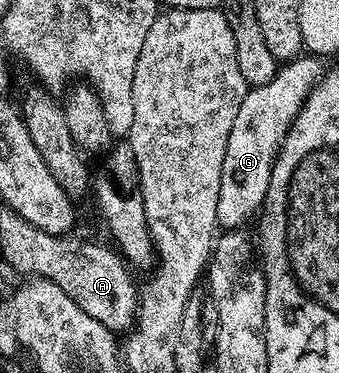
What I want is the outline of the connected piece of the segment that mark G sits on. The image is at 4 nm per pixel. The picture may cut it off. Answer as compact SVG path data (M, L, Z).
M303 53L289 63L281 64L268 85L247 90L240 113L236 113L232 133L228 133L228 149L224 149L224 169L220 169L220 201L216 201L219 228L245 228L245 223L250 218L251 222L261 212L280 145L310 90L322 79L322 63L321 58Z

